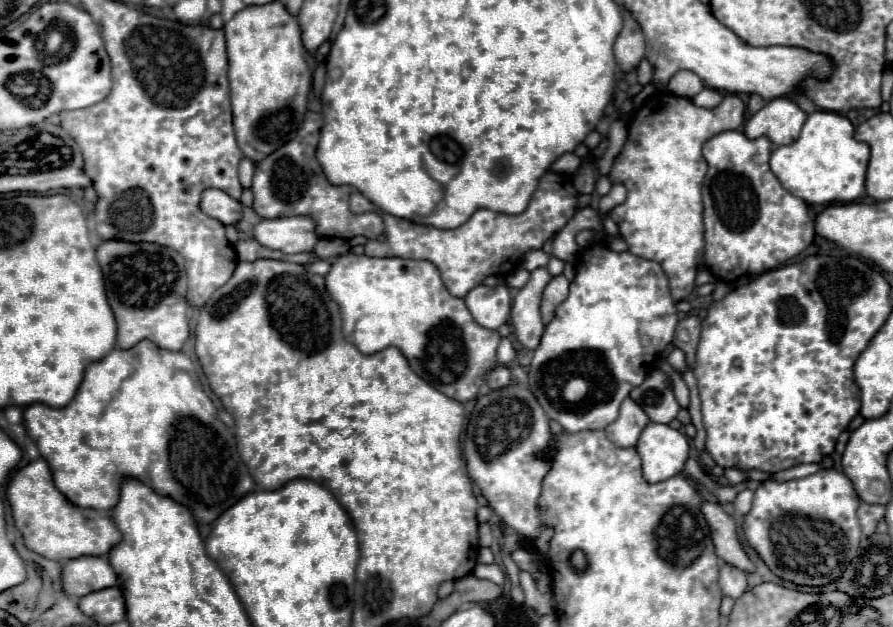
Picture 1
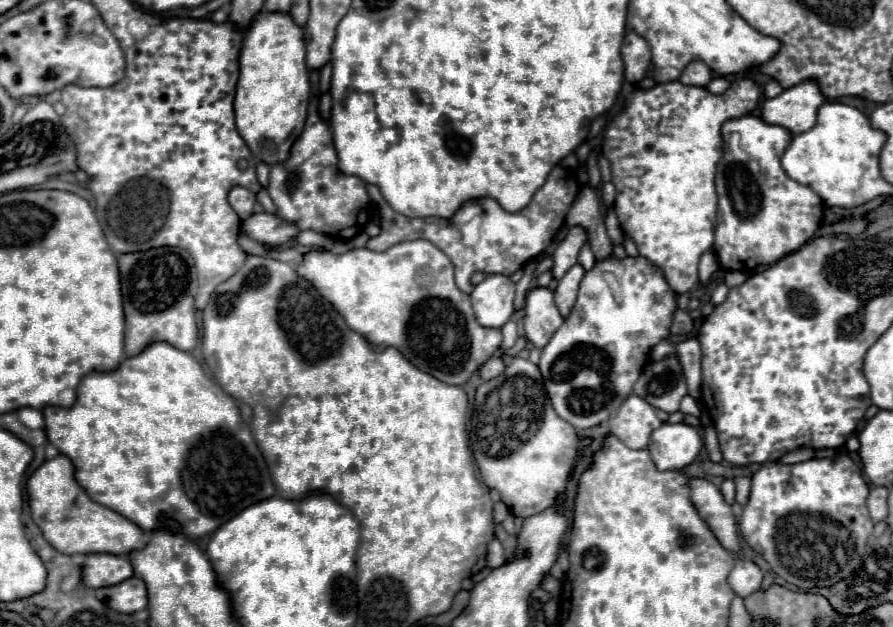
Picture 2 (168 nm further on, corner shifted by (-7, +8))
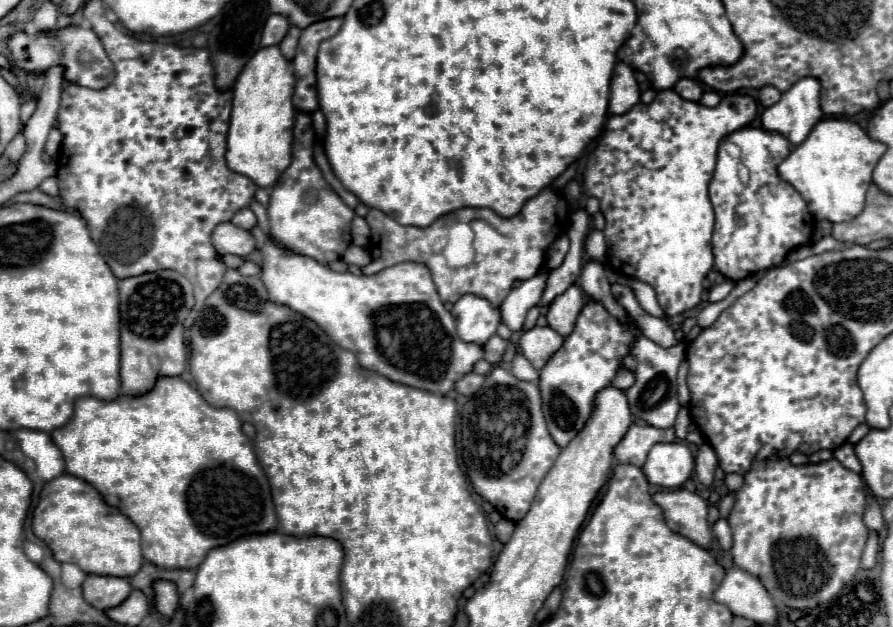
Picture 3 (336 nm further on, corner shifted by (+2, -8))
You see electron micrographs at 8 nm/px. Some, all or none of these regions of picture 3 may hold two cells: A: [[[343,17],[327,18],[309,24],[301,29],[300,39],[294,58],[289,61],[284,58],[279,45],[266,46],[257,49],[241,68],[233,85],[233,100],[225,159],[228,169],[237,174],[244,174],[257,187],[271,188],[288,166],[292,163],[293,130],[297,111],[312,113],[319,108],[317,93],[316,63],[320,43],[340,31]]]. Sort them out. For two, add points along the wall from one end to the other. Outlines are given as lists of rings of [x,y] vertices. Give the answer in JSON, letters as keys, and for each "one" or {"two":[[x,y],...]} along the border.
{"A":{"two":[[291,61],[290,64],[295,76],[292,102],[297,110]]}}

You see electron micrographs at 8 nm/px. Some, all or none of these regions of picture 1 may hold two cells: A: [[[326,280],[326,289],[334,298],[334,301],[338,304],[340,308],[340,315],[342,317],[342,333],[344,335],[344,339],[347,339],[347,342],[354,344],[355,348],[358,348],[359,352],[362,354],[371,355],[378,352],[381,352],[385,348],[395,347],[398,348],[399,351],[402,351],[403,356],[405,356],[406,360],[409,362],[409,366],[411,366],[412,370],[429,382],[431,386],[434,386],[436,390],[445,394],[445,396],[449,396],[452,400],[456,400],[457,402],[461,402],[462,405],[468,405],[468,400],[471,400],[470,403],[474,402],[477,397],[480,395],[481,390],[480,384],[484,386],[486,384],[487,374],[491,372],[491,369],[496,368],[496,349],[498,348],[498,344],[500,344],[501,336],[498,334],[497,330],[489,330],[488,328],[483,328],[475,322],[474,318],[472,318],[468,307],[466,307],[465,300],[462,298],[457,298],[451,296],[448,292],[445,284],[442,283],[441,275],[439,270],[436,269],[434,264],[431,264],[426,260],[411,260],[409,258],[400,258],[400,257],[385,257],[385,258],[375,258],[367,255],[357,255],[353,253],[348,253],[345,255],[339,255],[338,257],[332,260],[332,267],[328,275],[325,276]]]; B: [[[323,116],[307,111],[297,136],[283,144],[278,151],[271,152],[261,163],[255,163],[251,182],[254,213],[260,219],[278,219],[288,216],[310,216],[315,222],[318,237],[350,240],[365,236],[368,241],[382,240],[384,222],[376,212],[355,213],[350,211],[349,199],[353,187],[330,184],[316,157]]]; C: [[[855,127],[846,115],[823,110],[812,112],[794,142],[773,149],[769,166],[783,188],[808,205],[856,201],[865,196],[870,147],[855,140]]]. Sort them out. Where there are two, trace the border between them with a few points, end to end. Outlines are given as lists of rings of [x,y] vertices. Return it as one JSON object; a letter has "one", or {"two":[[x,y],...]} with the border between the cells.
{"A":"one","B":"one","C":"one"}

